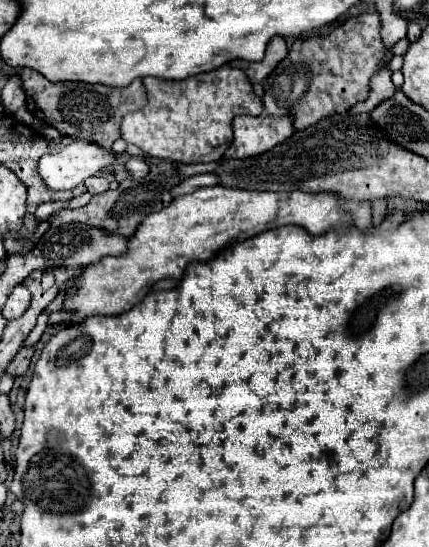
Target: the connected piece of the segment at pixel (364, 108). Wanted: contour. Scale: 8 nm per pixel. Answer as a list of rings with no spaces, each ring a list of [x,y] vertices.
[[[382,68],[378,74],[374,74],[374,78],[370,80],[370,96],[368,100],[360,102],[358,106],[352,106],[350,112],[354,114],[364,114],[364,112],[370,112],[374,106],[378,106],[378,102],[390,98],[396,90],[392,80],[390,80],[390,70],[388,68]]]

